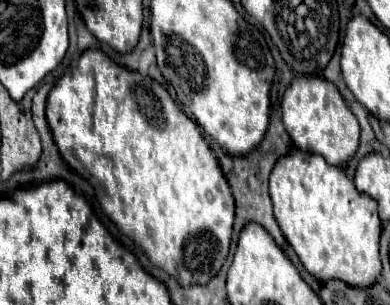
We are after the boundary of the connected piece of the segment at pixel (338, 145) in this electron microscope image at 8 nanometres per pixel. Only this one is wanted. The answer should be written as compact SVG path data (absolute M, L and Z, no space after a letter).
M296 76L282 98L282 120L294 146L308 154L320 154L332 166L344 166L360 146L360 124L342 100L338 88L322 78Z

